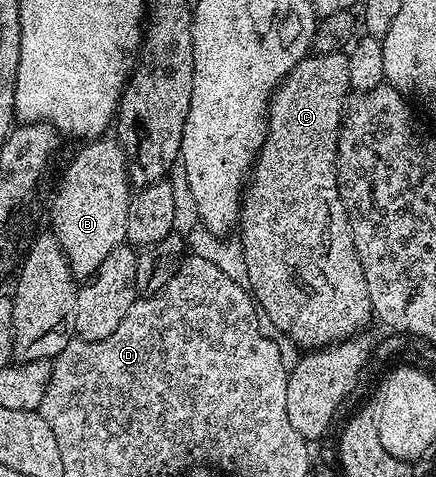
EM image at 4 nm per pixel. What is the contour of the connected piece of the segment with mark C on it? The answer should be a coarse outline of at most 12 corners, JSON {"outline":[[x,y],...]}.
{"outline":[[347,52],[268,103],[250,292],[304,351],[374,317],[336,174]]}

